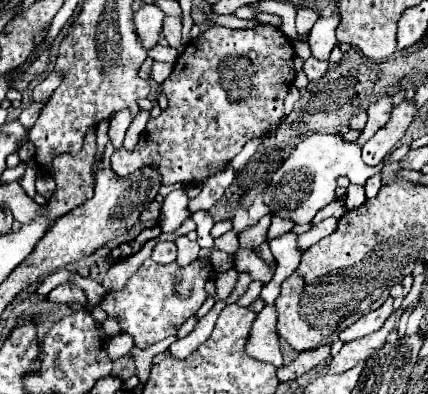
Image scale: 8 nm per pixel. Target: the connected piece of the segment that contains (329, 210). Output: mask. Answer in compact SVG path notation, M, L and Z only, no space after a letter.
M336 198L332 204L328 204L326 208L322 208L322 210L320 210L320 212L314 216L314 220L312 220L312 226L314 226L314 224L318 224L322 218L328 218L328 216L340 218L344 212L346 212L346 206L344 206L344 204L342 204L342 202Z

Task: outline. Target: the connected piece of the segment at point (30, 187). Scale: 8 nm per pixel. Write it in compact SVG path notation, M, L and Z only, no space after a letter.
M34 160L24 162L26 165L25 172L20 181L20 185L25 190L25 193L33 198L36 195L35 181L38 175L38 164Z

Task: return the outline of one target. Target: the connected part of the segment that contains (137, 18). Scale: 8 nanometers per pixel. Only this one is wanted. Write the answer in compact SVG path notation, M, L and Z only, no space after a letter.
M144 4L134 12L134 28L136 34L144 46L144 50L150 50L158 44L160 32L162 32L162 20L164 12L156 4Z

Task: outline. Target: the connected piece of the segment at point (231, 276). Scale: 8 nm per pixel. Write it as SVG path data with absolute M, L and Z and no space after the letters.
M231 268L230 270L226 272L219 273L216 280L215 280L215 286L216 286L216 296L215 300L222 301L226 299L234 289L234 286L236 284L236 278L237 278L237 270Z

